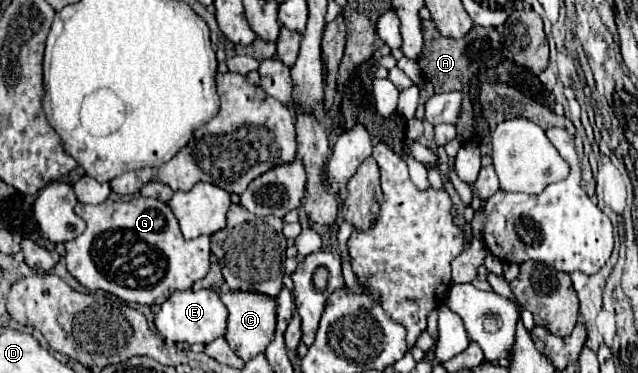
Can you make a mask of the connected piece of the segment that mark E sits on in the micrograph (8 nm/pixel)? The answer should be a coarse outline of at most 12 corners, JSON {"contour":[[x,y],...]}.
{"contour":[[219,290],[173,292],[155,314],[173,342],[211,344],[227,332]]}

